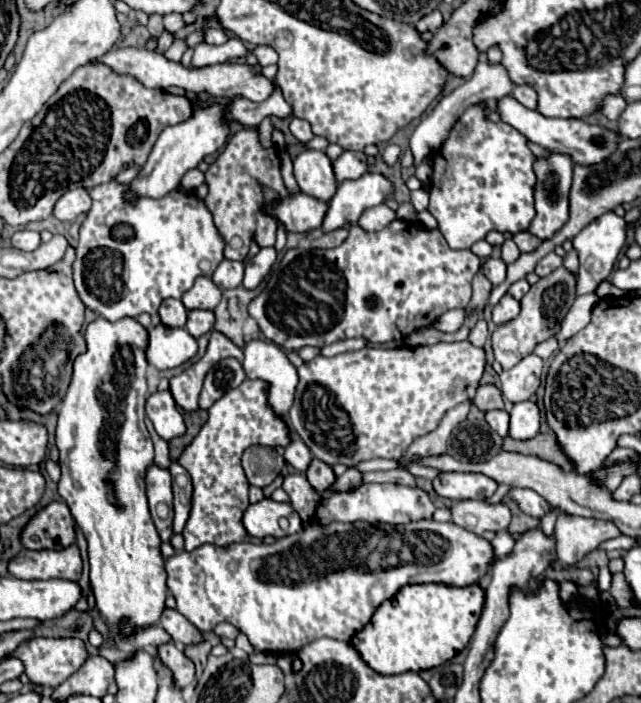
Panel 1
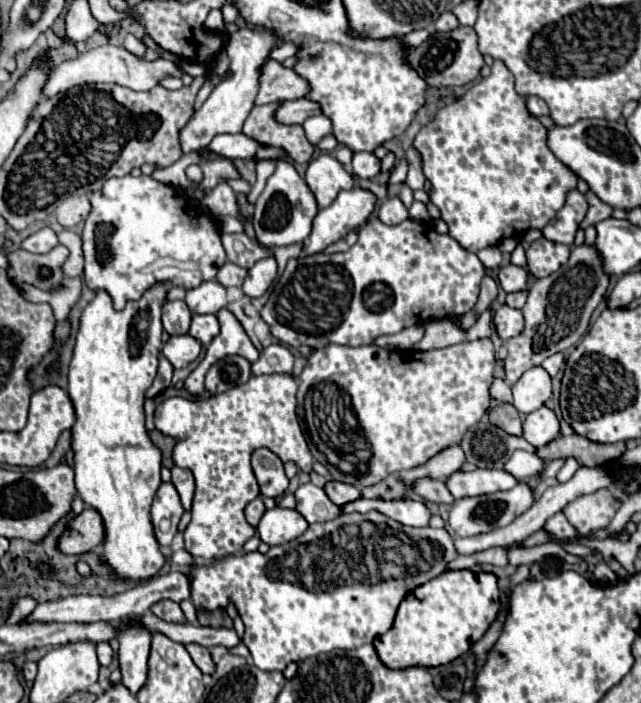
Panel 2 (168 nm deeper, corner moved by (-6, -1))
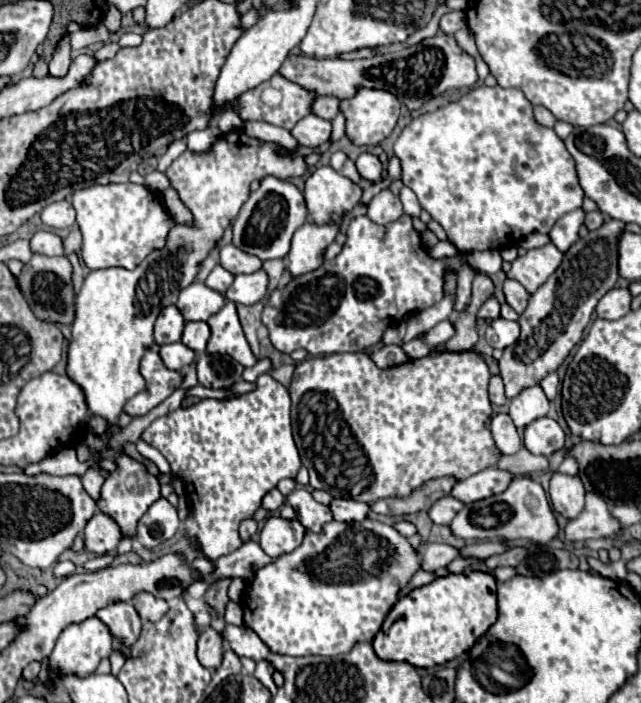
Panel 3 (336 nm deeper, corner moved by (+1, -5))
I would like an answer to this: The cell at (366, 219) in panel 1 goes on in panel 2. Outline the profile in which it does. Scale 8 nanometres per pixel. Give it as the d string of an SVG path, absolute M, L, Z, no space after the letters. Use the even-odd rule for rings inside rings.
M389 197L389 199L385 199L381 203L377 215L385 225L397 225L397 223L401 223L401 221L405 221L409 217L409 211L401 203L399 197Z

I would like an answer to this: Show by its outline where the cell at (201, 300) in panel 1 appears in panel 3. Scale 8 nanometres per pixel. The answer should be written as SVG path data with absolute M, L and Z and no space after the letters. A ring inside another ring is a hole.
M194 281L184 291L180 291L176 307L186 321L206 321L224 307L224 299L218 291Z

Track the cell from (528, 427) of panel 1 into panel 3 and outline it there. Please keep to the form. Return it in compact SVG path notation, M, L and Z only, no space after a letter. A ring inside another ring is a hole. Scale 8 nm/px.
M540 417L524 429L524 447L534 455L548 457L564 447L564 431L554 419Z

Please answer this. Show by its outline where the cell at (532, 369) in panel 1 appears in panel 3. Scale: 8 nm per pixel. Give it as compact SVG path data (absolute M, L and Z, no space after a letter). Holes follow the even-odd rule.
M532 385L526 387L520 395L516 395L510 401L510 417L514 421L514 425L518 427L518 431L522 431L528 423L532 423L538 417L544 417L550 409L548 397L544 395L540 385Z

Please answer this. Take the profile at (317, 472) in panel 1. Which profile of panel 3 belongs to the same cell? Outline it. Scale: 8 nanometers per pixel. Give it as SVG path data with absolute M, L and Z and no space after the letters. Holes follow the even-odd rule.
M332 499L330 511L336 521L360 521L368 515L370 507L354 499Z

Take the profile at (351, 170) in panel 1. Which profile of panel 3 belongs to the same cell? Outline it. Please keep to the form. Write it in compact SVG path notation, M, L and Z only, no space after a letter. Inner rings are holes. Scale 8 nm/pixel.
M362 153L356 159L356 169L358 169L362 179L368 179L368 181L380 181L382 179L382 163L372 153Z

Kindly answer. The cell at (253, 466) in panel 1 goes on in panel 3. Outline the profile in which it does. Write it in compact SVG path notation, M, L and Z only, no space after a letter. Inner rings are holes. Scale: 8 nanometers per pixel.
M278 489L268 491L268 493L264 495L264 499L262 499L262 507L264 507L264 509L268 509L268 511L278 509L282 503L284 503L284 495L282 495Z

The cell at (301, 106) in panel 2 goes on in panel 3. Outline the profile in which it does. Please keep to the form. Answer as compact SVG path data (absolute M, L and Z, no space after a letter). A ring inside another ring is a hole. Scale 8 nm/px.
M318 97L310 109L314 115L332 121L338 115L338 99L336 97Z

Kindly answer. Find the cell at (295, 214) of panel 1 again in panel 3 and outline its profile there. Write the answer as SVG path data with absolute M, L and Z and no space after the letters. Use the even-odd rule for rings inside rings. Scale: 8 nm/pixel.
M268 175L260 181L260 187L250 193L248 201L242 205L236 223L234 223L234 239L236 247L266 259L282 259L290 251L292 235L294 231L306 223L306 201L296 185L292 185L286 179L278 179L274 175Z

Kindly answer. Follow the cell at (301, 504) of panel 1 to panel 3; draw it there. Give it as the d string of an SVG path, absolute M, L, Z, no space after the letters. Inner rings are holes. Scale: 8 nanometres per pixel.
M296 489L292 491L286 501L294 507L296 519L308 529L308 531L322 531L322 525L332 521L332 513L326 505L314 501L308 489Z

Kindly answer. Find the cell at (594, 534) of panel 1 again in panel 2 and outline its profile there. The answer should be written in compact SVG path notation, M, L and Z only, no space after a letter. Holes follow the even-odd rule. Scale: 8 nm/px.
M599 489L591 495L579 495L577 499L573 499L571 503L567 503L563 513L569 523L577 527L581 535L585 535L609 525L619 507L621 501L609 489Z

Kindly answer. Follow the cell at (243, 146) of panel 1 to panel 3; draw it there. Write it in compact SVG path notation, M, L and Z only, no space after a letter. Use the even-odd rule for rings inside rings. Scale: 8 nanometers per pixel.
M224 245L220 249L220 265L224 269L228 269L234 275L240 273L254 273L262 267L262 261L256 259L256 255L248 255L246 251L238 249L236 245Z

